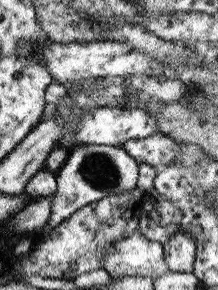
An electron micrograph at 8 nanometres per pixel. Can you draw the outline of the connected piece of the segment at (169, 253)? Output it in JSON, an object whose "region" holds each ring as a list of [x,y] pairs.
{"region":[[[180,232],[163,244],[163,254],[165,263],[172,272],[191,272],[196,256],[196,243],[188,233]]]}

